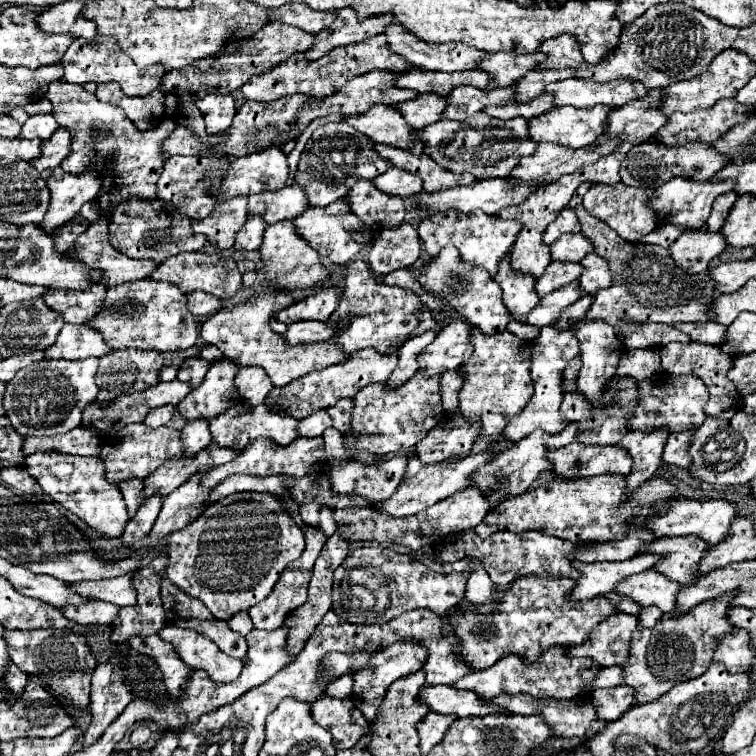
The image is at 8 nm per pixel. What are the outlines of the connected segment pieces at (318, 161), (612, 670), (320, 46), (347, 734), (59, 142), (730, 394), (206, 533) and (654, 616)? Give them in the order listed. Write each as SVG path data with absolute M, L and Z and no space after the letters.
M348 122L324 124L316 128L310 140L306 142L294 180L304 188L312 206L328 206L334 200L346 196L348 190L354 186L354 180L374 180L378 174L384 174L384 170L388 170L390 166L390 162L384 162L384 158L376 154L374 144L368 142L364 134L356 132Z
M610 666L610 668L602 668L602 672L596 676L592 690L594 688L612 688L612 686L622 686L624 684L624 670L622 666Z
M352 8L340 10L336 14L336 20L332 22L332 26L328 26L326 30L322 30L316 36L316 42L306 52L306 58L316 60L336 46L348 46L348 44L368 40L368 38L384 32L388 24L392 24L392 18L388 18L388 14L378 14L376 18L366 18L364 22L360 22L360 18L356 18L356 10L352 10Z
M324 696L310 704L312 718L328 728L334 736L334 748L354 748L366 734L368 734L368 722L356 710L354 702L350 698L336 700L330 696Z
M58 128L48 138L48 142L42 142L42 158L32 160L30 164L38 172L44 172L48 168L56 168L68 154L70 154L70 132L64 128Z
M672 342L672 344L662 348L660 356L662 356L662 370L664 372L670 372L670 374L690 374L690 372L694 372L696 376L700 376L704 380L704 384L710 390L710 400L704 408L706 416L728 420L728 418L734 416L734 412L738 412L742 408L740 392L736 390L736 386L732 386L732 382L728 378L728 370L732 368L732 362L736 358L732 358L732 354L724 354L720 350L720 346L708 346L708 344L696 344L696 342L690 342L690 344Z
M240 492L214 502L208 516L198 516L184 530L168 534L166 542L170 552L168 578L188 594L200 598L218 620L230 620L236 612L248 610L264 600L278 582L282 570L304 550L304 534L292 522L292 514L286 512L282 498L256 492Z
M644 606L638 614L638 620L644 628L648 628L648 626L654 626L660 620L660 616L662 616L662 612L658 610L658 606Z

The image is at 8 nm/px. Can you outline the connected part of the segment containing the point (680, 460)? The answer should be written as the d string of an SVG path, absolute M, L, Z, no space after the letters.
M684 430L684 434L670 434L666 448L664 448L662 462L688 468L688 462L690 462L688 446L692 442L692 434L696 434L696 430Z

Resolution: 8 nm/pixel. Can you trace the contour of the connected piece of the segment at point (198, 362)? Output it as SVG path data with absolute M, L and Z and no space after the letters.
M196 356L186 358L184 366L180 366L178 378L184 380L184 382L190 382L192 388L196 388L202 382L202 378L204 378L208 368L210 368L210 362L204 362L204 358L196 358Z

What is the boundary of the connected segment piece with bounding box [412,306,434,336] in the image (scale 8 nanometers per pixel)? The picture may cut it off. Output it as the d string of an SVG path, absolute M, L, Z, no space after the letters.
M422 306L422 314L420 314L420 326L412 332L412 336L414 334L422 334L424 330L430 330L430 328L434 328L434 316L432 316L432 312L426 308L426 306Z

